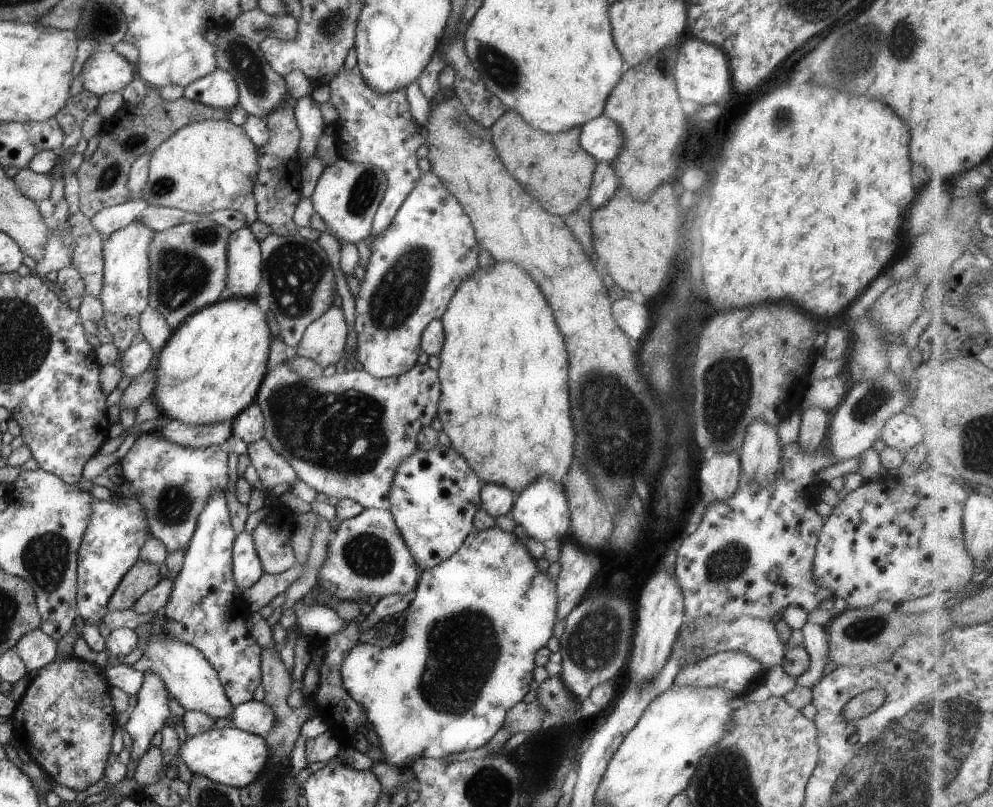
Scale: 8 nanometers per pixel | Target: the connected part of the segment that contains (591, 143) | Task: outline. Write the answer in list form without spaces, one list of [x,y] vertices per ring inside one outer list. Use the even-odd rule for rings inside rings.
[[[605,114],[580,126],[579,146],[595,158],[595,162],[613,162],[623,144],[623,132]]]

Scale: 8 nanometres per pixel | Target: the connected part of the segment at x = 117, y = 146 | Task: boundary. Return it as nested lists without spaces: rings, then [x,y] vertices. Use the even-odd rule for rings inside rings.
[[[146,85],[143,95],[136,100],[125,99],[123,104],[109,118],[102,120],[101,131],[98,133],[99,142],[97,148],[89,158],[83,158],[79,168],[75,171],[77,182],[79,182],[79,212],[88,219],[105,207],[129,201],[129,198],[127,198],[129,194],[127,194],[127,188],[125,188],[128,172],[130,171],[131,163],[135,162],[143,152],[153,152],[166,138],[169,138],[171,134],[187,124],[206,120],[226,120],[227,114],[229,114],[228,108],[218,109],[209,105],[205,106],[204,104],[188,100],[183,96],[172,101],[163,100],[160,97],[160,89]]]

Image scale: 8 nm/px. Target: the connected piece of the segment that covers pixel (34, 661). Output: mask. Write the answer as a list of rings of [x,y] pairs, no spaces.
[[[35,628],[15,644],[19,658],[23,661],[25,668],[30,670],[40,670],[56,658],[56,642],[51,640],[47,634],[41,632],[41,628]]]

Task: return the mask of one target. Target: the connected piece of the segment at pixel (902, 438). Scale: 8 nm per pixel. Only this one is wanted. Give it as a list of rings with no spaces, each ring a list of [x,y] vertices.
[[[897,412],[885,420],[879,434],[885,447],[895,447],[904,453],[924,440],[924,425],[914,415]]]

